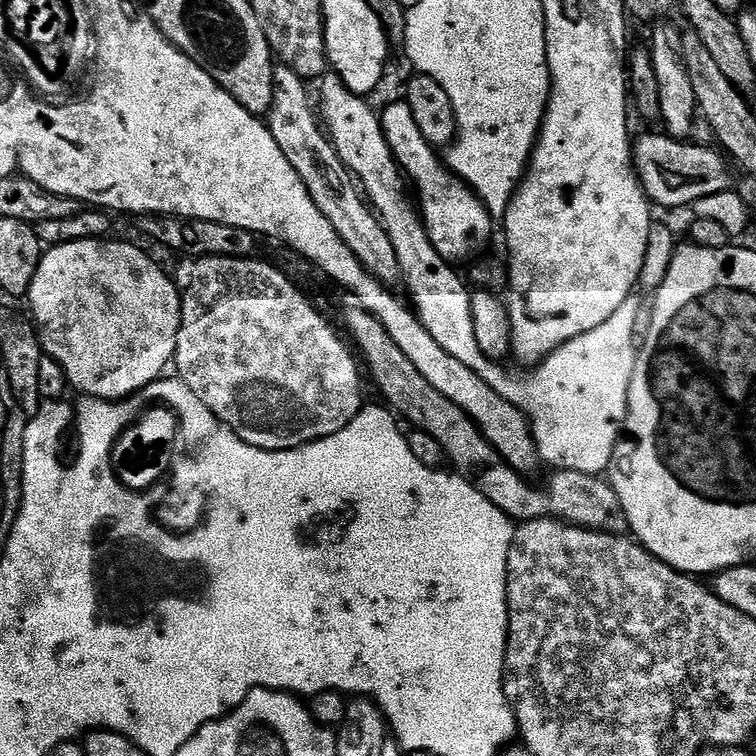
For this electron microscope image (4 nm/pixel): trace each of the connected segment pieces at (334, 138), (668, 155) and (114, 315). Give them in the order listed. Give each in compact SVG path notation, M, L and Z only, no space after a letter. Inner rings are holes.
M333 72L325 73L319 81L318 87L320 87L320 100L318 104L318 112L322 117L323 127L326 129L326 135L332 142L332 147L335 148L338 158L348 168L348 171L352 173L357 185L362 189L363 195L366 197L371 209L376 213L379 221L383 224L386 234L390 238L390 242L394 242L394 254L398 254L398 266L400 267L400 274L402 277L403 287L408 287L407 299L410 301L411 307L416 313L416 317L422 322L422 326L426 326L426 330L430 330L430 338L434 338L434 342L438 342L438 346L442 346L442 350L446 350L446 354L450 354L450 358L458 358L458 362L464 363L469 370L474 370L474 374L478 374L478 378L482 378L482 382L489 384L494 390L498 390L498 394L502 394L502 398L506 398L512 403L514 407L520 412L523 412L528 417L532 425L532 437L536 443L536 451L545 465L552 464L556 460L555 467L560 470L567 470L569 472L590 472L593 474L604 474L608 471L608 465L612 462L612 455L614 454L614 446L616 441L620 439L622 435L622 425L626 417L628 416L628 395L630 394L630 382L632 381L632 375L636 369L636 358L638 355L638 336L636 340L636 319L640 316L640 304L636 301L636 298L630 298L626 302L622 302L622 306L614 315L611 316L606 322L602 322L602 326L598 326L594 330L590 330L586 334L582 334L578 338L574 338L570 342L564 344L557 350L552 352L539 364L535 365L533 376L511 376L510 373L504 369L503 363L486 358L486 354L482 354L482 350L478 347L478 338L474 334L474 314L472 313L472 292L469 285L466 283L465 277L459 276L455 272L457 270L451 263L443 260L442 255L438 254L438 251L434 250L434 244L427 236L427 230L424 228L424 221L421 219L421 214L414 205L413 199L408 198L408 192L404 189L406 186L406 176L401 171L399 162L396 161L395 155L392 153L391 146L388 145L387 138L384 136L383 126L381 124L381 117L377 114L377 111L373 110L371 105L368 104L367 99L356 96L342 83L339 75ZM564 438L564 441L556 448L556 440Z
M667 134L659 135L637 139L632 150L636 177L640 179L640 184L653 205L661 204L664 208L684 208L687 204L688 207L694 206L702 198L722 194L733 187L733 169L715 147L703 148L700 144L692 144L693 142L673 140Z
M105 238L103 240L79 240L78 242L66 242L59 244L56 248L48 248L41 255L40 265L34 274L34 282L30 286L26 297L26 303L32 307L30 319L36 329L36 334L40 338L40 347L43 355L54 358L58 366L66 374L69 385L76 388L84 398L94 400L111 400L113 402L124 402L141 392L156 380L169 371L170 365L176 359L176 347L178 346L178 330L180 329L180 302L182 299L181 289L176 289L176 284L143 252L140 248L135 248L132 244L123 244L120 240Z

